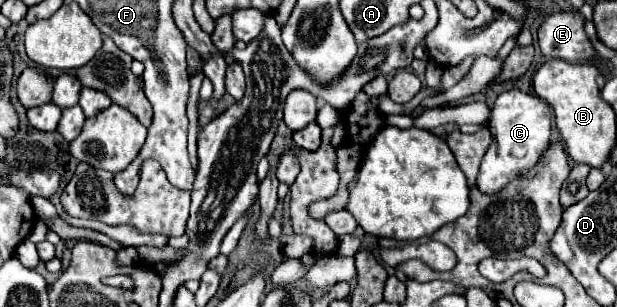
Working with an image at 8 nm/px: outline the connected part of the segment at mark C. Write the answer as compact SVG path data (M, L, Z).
M509 89L501 93L493 105L489 131L493 139L481 161L477 189L485 195L495 195L513 179L523 177L531 167L535 167L547 151L551 143L551 107L531 93Z

